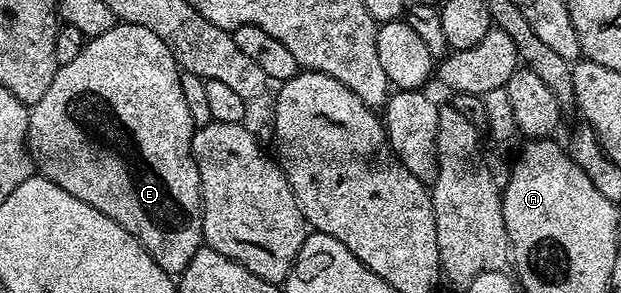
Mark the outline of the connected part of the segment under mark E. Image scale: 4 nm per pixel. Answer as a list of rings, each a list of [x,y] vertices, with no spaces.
[[[117,23],[110,31],[106,31],[106,35],[91,38],[78,55],[78,59],[74,59],[74,63],[66,63],[57,68],[54,83],[50,83],[46,95],[42,95],[42,99],[38,99],[38,103],[31,106],[28,115],[28,151],[32,155],[35,168],[43,176],[58,183],[62,191],[70,191],[74,199],[90,203],[94,211],[102,211],[102,215],[114,219],[114,223],[130,231],[130,235],[134,235],[134,239],[142,243],[142,247],[154,259],[154,263],[158,263],[158,267],[162,267],[162,271],[169,275],[184,273],[190,259],[194,259],[194,255],[204,245],[204,206],[200,199],[200,176],[196,160],[192,158],[194,126],[190,119],[190,107],[186,107],[186,98],[182,95],[181,72],[170,47],[166,47],[166,43],[162,43],[162,39],[154,35],[154,31],[146,31],[146,27],[137,25]]]

